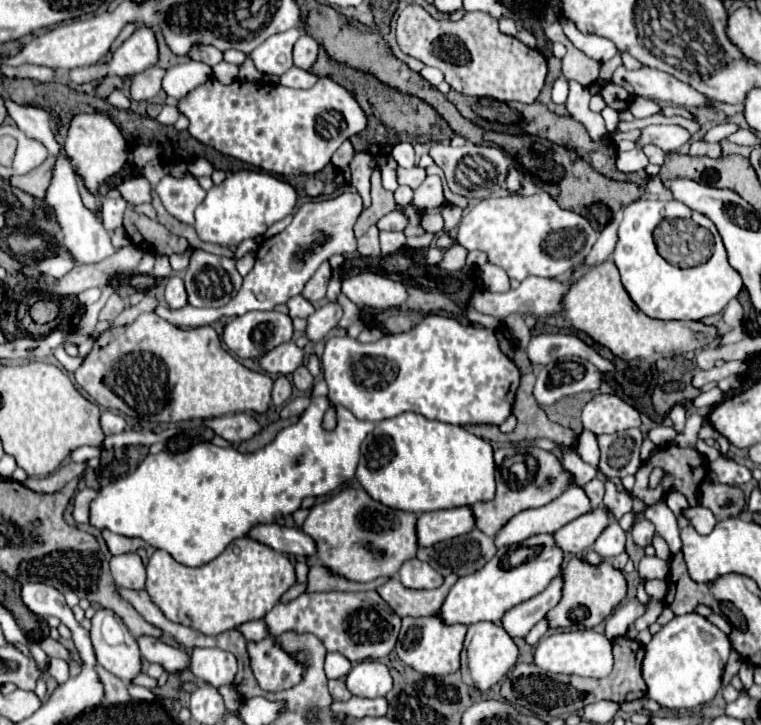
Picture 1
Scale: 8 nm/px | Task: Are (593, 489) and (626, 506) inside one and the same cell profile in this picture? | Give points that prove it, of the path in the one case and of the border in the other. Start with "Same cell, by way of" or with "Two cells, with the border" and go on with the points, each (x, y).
Two cells, with the border (603, 478), (603, 483), (605, 486), (603, 505)

